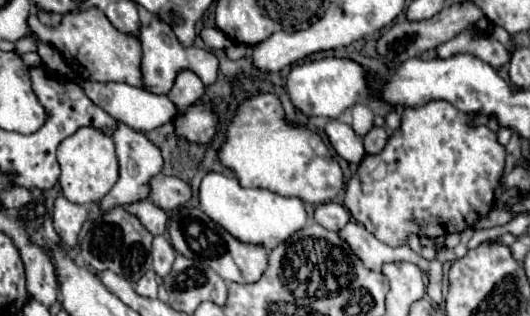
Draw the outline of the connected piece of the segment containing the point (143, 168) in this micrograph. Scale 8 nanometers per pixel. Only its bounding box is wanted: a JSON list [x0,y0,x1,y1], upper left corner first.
[101,121,163,211]

